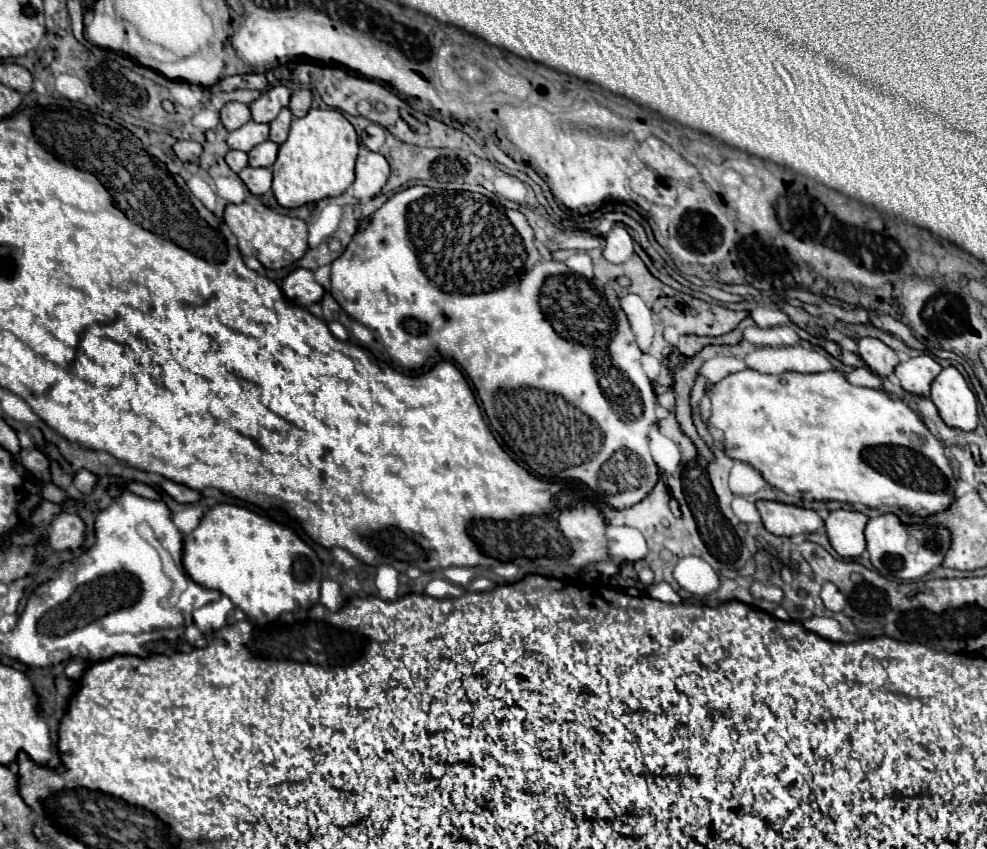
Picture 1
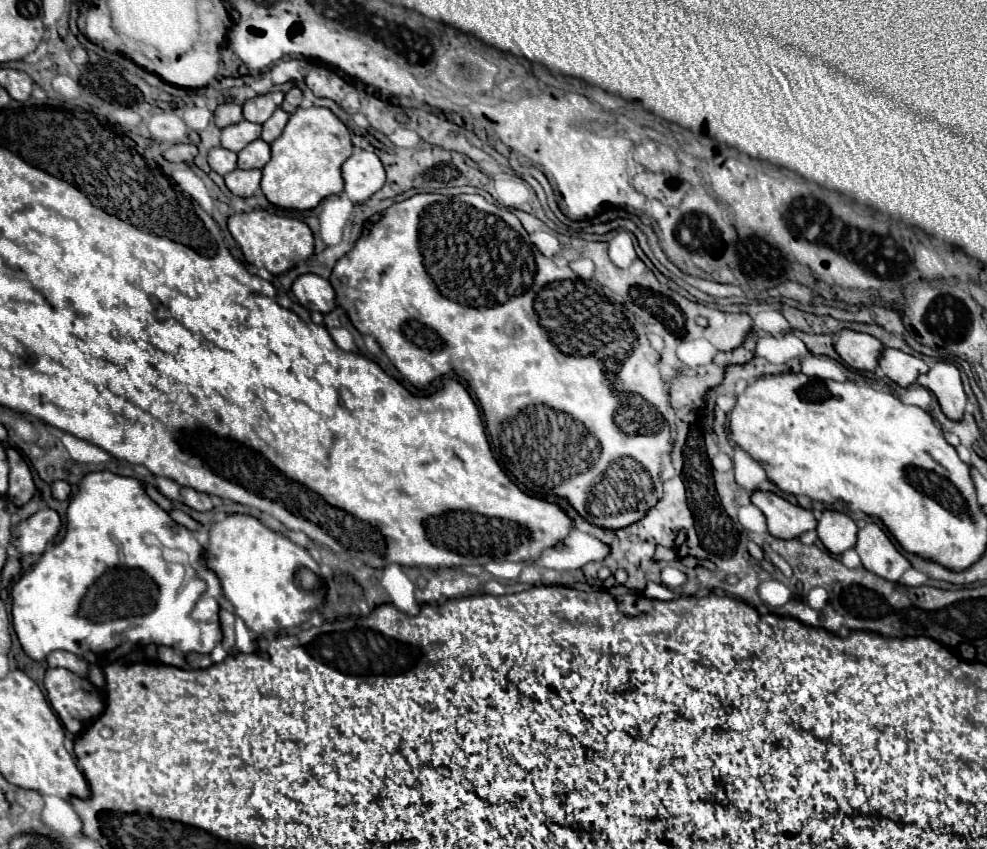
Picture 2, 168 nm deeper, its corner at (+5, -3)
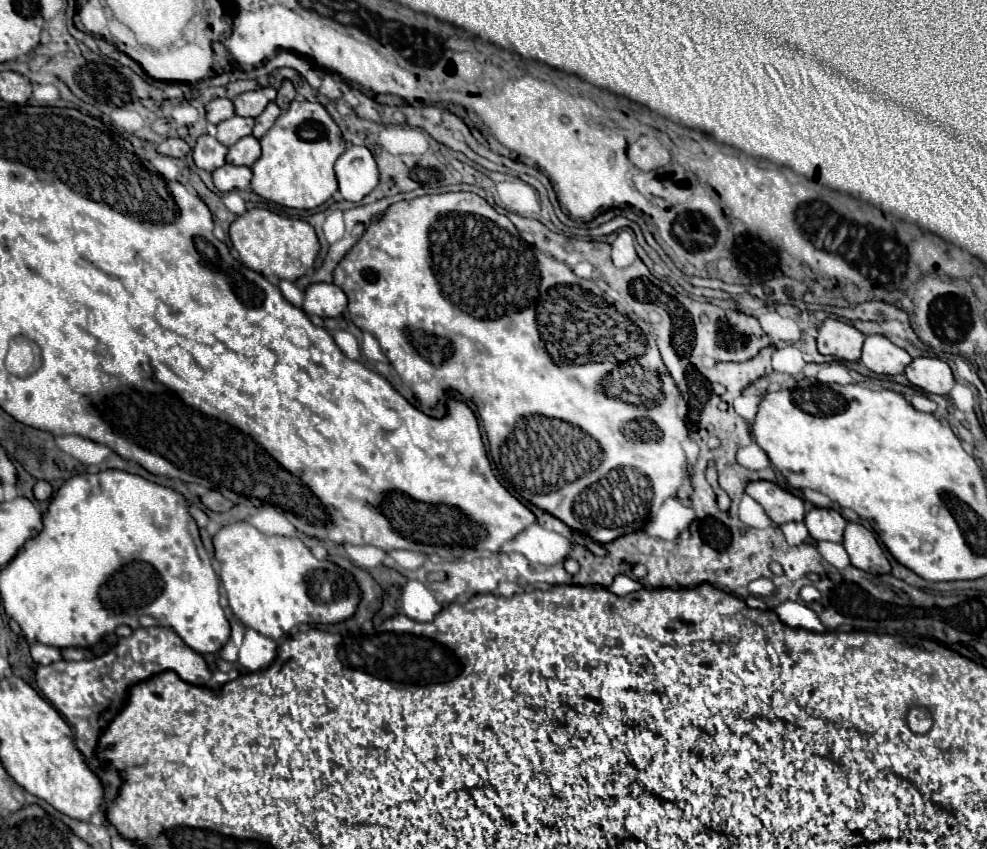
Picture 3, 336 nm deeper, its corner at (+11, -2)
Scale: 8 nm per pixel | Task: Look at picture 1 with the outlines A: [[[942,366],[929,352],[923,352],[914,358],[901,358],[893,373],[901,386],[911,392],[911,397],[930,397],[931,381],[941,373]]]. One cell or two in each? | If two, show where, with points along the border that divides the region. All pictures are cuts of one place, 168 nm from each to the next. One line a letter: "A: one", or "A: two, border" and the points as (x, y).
A: one

